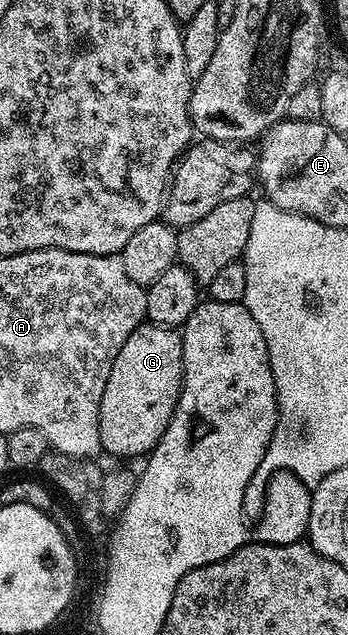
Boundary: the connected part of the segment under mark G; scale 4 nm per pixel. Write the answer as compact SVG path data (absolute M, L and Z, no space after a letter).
M144 324L137 327L127 337L125 344L113 360L109 380L105 380L105 392L101 392L99 409L99 435L104 451L108 455L116 454L119 458L146 456L154 450L165 428L169 428L171 418L179 403L179 394L183 390L183 339L178 329L170 326Z

